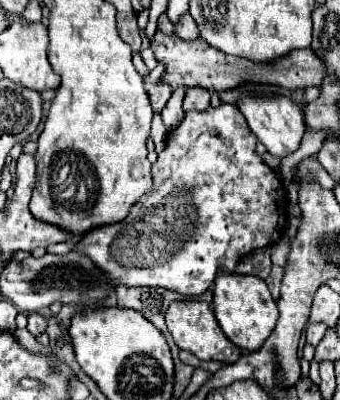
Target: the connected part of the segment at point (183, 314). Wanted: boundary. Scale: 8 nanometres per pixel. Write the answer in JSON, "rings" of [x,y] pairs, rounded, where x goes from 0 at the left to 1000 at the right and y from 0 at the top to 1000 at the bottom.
{"rings":[[[509,753],[497,763],[485,803],[491,803],[491,823],[497,823],[503,843],[509,843],[509,853],[521,858],[521,868],[568,883],[574,893],[585,893],[597,903],[632,898],[632,903],[650,903],[662,913],[679,913],[709,888],[709,873],[697,873],[662,843],[662,833],[650,828],[650,818],[644,818],[615,758],[603,758],[603,753]]]}

